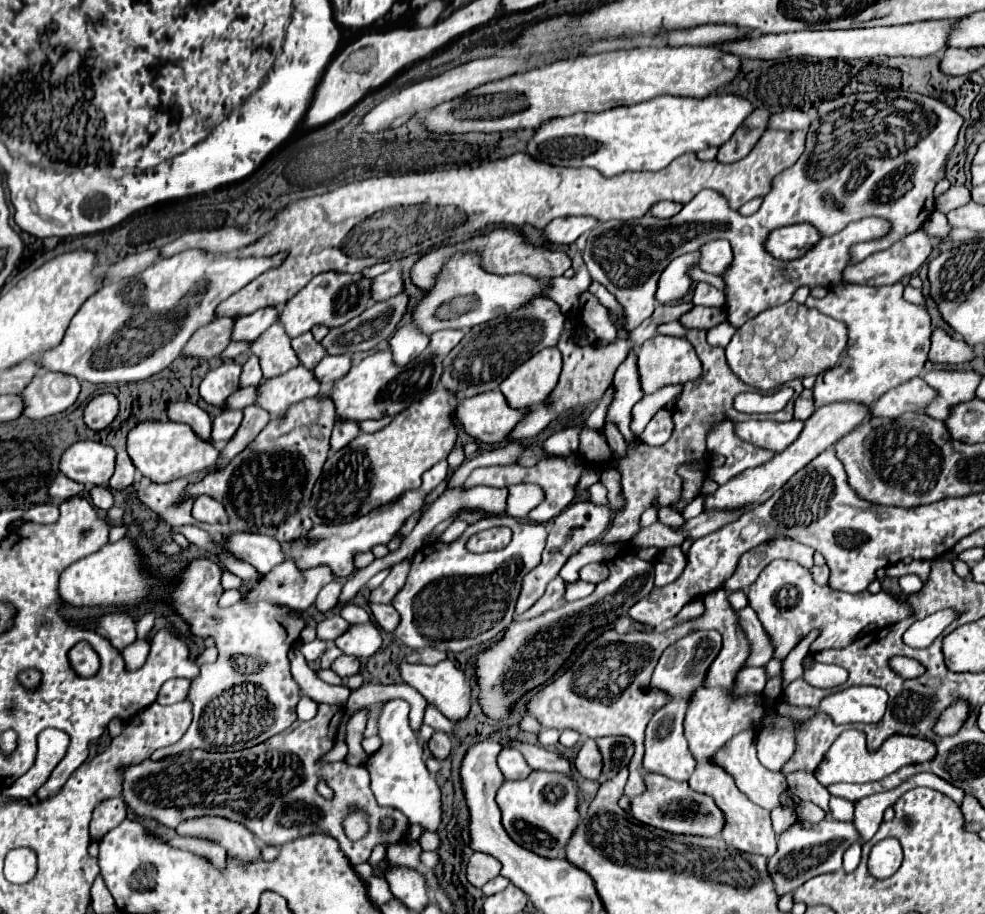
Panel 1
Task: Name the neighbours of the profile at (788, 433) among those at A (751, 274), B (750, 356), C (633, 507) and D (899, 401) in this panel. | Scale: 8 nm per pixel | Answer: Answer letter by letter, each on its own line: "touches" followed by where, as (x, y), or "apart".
A: apart
B: apart
C: touches (765, 419)
D: apart

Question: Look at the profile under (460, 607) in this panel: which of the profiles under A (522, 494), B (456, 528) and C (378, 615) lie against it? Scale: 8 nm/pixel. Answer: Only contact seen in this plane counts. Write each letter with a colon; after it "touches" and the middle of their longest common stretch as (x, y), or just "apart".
A: touches (514, 517)
B: touches (456, 538)
C: touches (398, 615)

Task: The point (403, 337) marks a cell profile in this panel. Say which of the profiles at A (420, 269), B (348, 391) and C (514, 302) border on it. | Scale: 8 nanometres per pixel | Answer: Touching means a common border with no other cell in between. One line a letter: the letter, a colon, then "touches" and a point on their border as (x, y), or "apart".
A: apart
B: touches (409, 361)
C: touches (420, 329)

